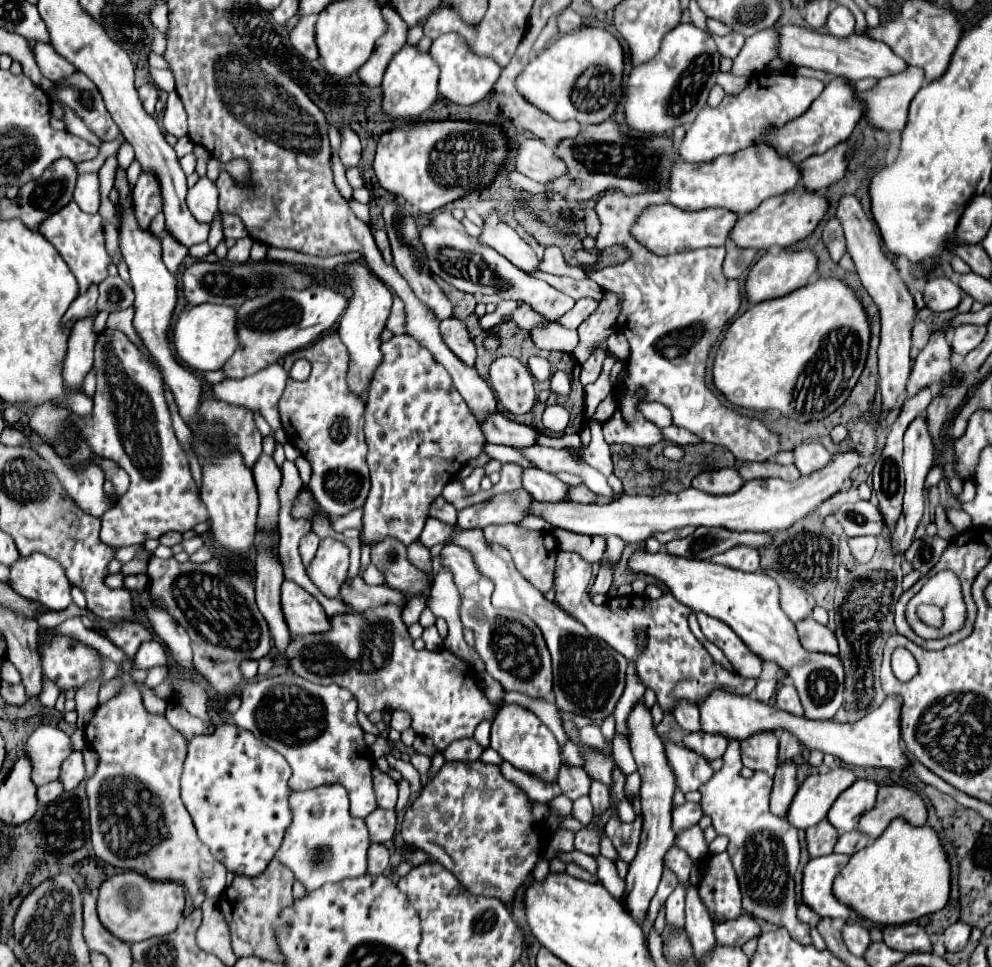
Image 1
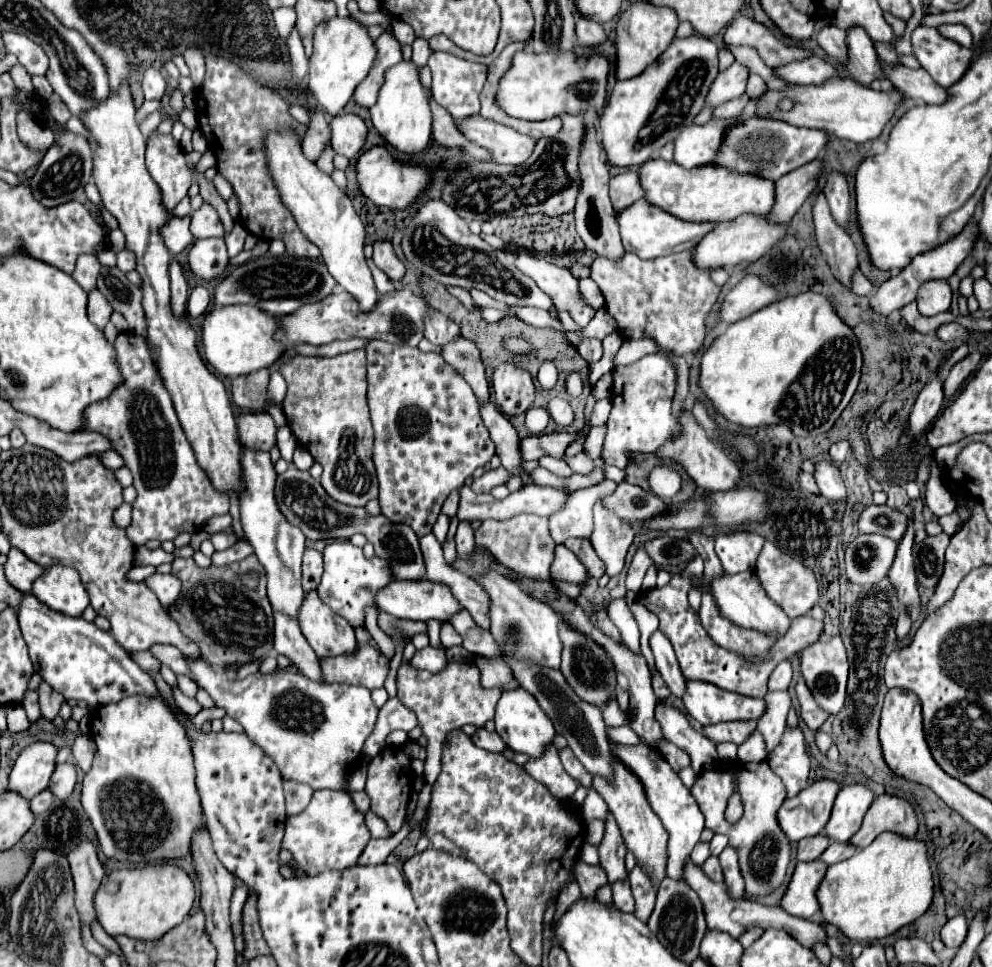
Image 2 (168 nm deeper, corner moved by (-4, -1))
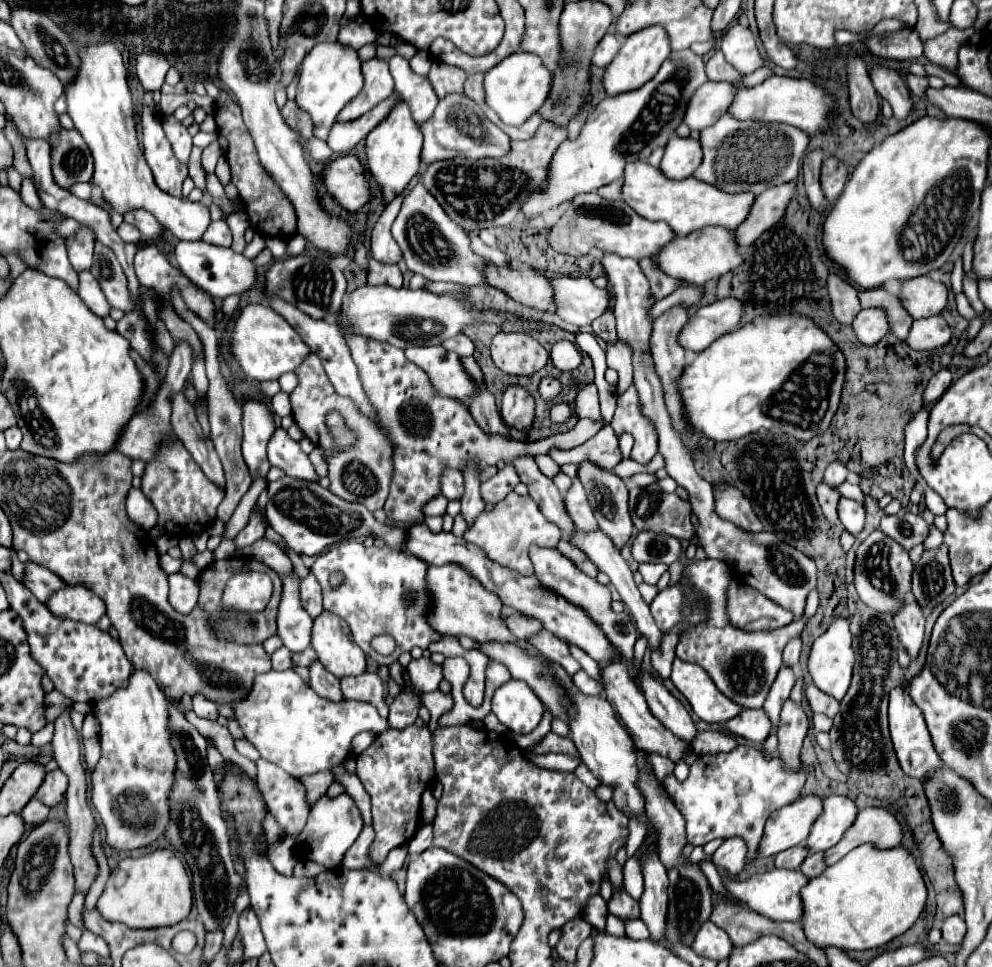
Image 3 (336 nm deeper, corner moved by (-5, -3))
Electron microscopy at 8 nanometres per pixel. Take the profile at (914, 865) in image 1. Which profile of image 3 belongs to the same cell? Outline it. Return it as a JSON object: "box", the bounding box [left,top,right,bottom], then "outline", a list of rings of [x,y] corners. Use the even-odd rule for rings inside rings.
{"box":[800,844,928,950],"outline":[[[864,844],[848,852],[834,866],[828,866],[818,878],[812,878],[800,892],[804,902],[804,932],[806,938],[820,946],[836,946],[842,950],[870,950],[888,944],[892,938],[904,934],[922,914],[928,890],[914,856],[904,848],[880,850],[874,844]]]}

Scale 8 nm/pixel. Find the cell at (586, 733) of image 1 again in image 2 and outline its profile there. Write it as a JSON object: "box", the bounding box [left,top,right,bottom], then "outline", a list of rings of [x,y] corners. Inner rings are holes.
{"box":[619,744,703,878],"outline":[[[639,744],[639,746],[625,746],[619,748],[619,758],[639,774],[641,782],[647,790],[647,800],[651,802],[651,808],[661,818],[665,830],[669,832],[669,860],[667,860],[667,876],[669,878],[683,878],[683,862],[689,858],[693,846],[699,842],[699,836],[703,832],[703,814],[697,806],[697,802],[691,798],[691,792],[683,786],[679,776],[673,772],[673,768],[667,764],[667,760],[653,750],[651,746]]]}

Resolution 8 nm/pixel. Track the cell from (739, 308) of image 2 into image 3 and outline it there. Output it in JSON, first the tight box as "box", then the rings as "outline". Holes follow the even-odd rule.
{"box":[680,298,744,352],"outline":[[[722,298],[714,304],[700,306],[684,326],[680,334],[680,344],[686,350],[700,352],[708,348],[716,338],[720,338],[726,332],[732,332],[740,326],[740,320],[744,316],[744,300],[736,298]]]}

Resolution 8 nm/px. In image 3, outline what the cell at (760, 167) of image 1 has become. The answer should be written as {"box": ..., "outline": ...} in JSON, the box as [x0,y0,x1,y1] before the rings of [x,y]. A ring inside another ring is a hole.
{"box":[622,162,756,236],"outline":[[[636,162],[628,164],[628,168],[624,170],[622,200],[646,220],[664,220],[678,236],[686,236],[706,226],[726,226],[732,230],[738,228],[738,224],[748,218],[756,194],[752,192],[724,194],[720,192],[720,188],[712,188],[712,184],[694,180],[694,176],[684,180],[668,180],[660,172],[660,168],[648,162]]]}

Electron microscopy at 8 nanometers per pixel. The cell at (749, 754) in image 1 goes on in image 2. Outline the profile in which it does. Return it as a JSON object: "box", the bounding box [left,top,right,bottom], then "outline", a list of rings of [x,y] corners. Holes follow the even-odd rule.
{"box":[757,690,791,752],"outline":[[[789,690],[769,692],[765,696],[765,702],[767,702],[767,708],[765,708],[765,714],[759,718],[757,730],[763,734],[767,742],[767,750],[771,752],[779,744],[779,738],[783,736],[783,730],[785,730],[787,712],[791,706]]]}

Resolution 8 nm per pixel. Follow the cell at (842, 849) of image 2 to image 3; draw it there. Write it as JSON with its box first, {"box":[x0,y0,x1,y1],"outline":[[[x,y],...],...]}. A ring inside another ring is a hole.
{"box":[800,852,826,878],"outline":[[[824,852],[810,854],[810,856],[802,862],[802,866],[800,866],[800,872],[804,872],[808,878],[816,878],[816,876],[820,876],[824,870],[826,870]]]}

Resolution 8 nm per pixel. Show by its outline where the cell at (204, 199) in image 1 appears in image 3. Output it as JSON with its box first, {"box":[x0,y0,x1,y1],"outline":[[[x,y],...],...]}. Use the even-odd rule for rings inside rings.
{"box":[202,220,232,246],"outline":[[[214,220],[208,226],[208,230],[204,232],[202,240],[208,242],[208,244],[216,244],[216,246],[230,246],[232,244],[232,234],[230,234],[230,228],[224,220]]]}

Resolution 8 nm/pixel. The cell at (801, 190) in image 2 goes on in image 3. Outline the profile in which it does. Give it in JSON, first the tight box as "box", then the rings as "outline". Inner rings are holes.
{"box":[736,182,796,248],"outline":[[[788,182],[776,188],[766,188],[762,194],[758,194],[750,216],[736,228],[738,246],[746,248],[748,244],[756,242],[768,228],[772,228],[772,224],[776,224],[776,220],[784,216],[794,192],[796,182]]]}

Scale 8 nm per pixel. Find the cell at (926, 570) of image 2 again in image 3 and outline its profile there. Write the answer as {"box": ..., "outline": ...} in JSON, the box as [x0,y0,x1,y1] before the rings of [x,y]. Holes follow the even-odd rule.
{"box":[912,544,956,610],"outline":[[[942,544],[934,550],[924,550],[912,572],[912,594],[918,604],[930,610],[936,604],[944,602],[954,590],[956,586],[950,574],[948,546]]]}

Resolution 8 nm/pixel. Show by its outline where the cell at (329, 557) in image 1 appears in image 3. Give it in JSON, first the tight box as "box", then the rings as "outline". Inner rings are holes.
{"box":[312,540,440,664],"outline":[[[348,540],[322,552],[312,564],[312,574],[322,586],[324,610],[348,622],[352,638],[366,652],[366,656],[370,656],[378,664],[392,664],[402,652],[410,652],[414,646],[420,646],[424,650],[432,640],[440,638],[440,634],[436,634],[424,618],[430,604],[430,596],[426,592],[424,582],[426,568],[428,564],[412,554],[390,550],[386,546],[366,548],[362,542]],[[334,572],[340,572],[344,576],[338,588],[330,586],[330,576]],[[382,634],[392,636],[396,640],[396,650],[390,656],[380,656],[370,646],[372,638]]]}

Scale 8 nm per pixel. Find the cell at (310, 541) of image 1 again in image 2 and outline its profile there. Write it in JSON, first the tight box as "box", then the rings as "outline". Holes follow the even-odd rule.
{"box":[303,548,323,592],"outline":[[[313,548],[305,550],[305,556],[303,556],[303,590],[305,592],[317,590],[317,586],[321,582],[321,574],[323,574],[321,552],[317,552]]]}

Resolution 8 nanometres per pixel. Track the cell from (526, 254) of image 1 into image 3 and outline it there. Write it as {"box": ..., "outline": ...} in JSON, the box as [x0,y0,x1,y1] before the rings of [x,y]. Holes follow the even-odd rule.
{"box":[550,278,610,326],"outline":[[[550,278],[560,318],[574,326],[588,326],[610,304],[610,292],[600,290],[590,278]]]}

